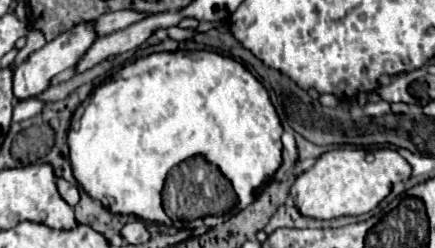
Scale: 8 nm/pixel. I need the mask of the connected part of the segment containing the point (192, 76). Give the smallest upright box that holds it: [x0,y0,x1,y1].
[68,50,282,224]

